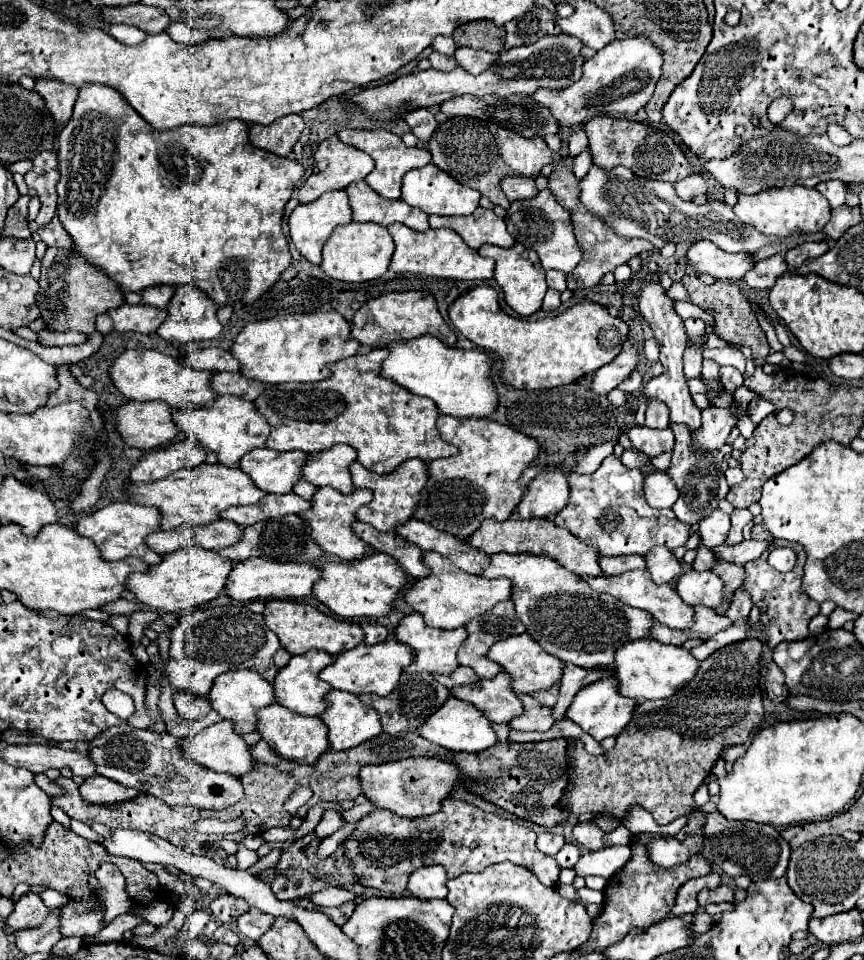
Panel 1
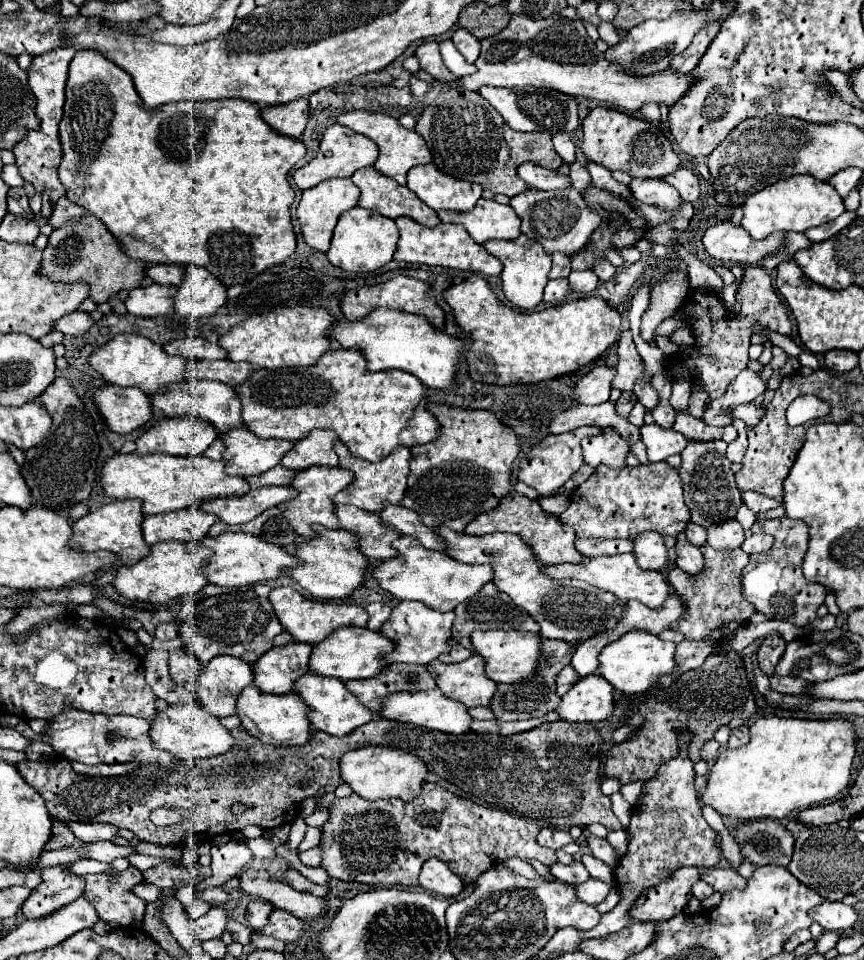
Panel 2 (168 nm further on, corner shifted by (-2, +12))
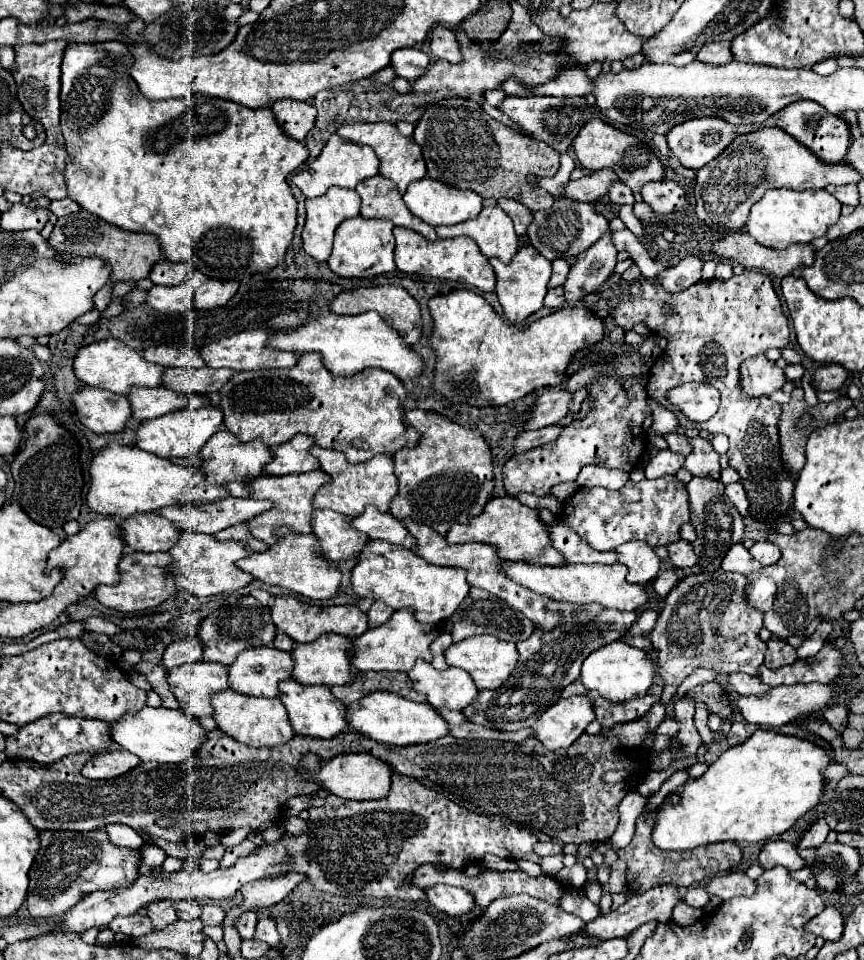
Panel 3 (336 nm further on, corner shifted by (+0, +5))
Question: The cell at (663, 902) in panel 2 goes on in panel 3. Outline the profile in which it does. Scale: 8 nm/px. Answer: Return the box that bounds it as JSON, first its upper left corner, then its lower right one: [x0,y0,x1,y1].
[585,885,681,939]

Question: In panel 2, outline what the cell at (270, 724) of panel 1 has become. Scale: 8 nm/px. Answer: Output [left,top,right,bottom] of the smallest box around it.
[237,684,309,746]

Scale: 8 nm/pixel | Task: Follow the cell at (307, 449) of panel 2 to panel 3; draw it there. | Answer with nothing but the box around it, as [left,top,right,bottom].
[267,435,319,475]

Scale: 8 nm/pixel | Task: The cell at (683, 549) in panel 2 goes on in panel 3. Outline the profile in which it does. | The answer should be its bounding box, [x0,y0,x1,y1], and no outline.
[667,541,697,569]

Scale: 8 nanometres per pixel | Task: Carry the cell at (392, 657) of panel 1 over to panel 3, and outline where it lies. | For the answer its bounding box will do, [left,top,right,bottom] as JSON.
[291,633,353,685]

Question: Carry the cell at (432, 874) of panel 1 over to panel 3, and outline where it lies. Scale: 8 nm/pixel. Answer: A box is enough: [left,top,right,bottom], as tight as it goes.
[423,885,475,915]

